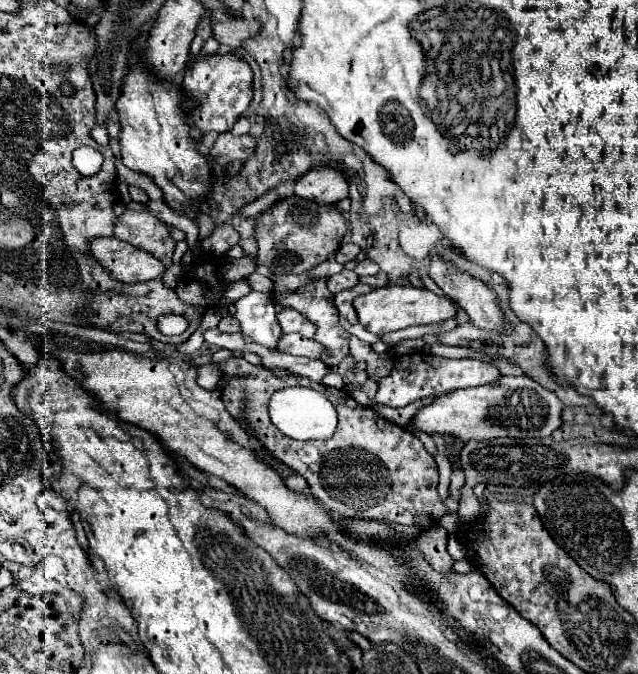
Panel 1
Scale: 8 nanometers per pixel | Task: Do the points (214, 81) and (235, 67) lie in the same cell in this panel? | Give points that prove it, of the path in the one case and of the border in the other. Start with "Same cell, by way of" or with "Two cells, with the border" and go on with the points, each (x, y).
Same cell, by way of (226, 73)

